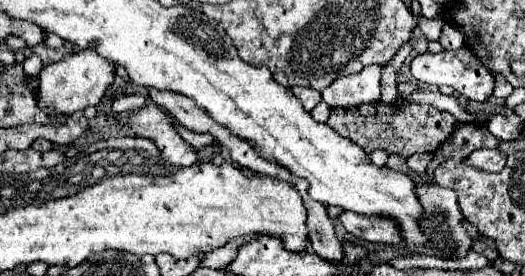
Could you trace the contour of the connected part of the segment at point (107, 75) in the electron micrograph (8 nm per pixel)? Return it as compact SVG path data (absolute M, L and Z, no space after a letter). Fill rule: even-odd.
M81 50L81 52L69 54L55 64L43 66L39 76L41 90L35 94L35 102L49 118L71 116L75 112L85 110L87 106L95 106L103 98L107 86L113 82L113 74L115 74L113 64L101 58L95 50Z

